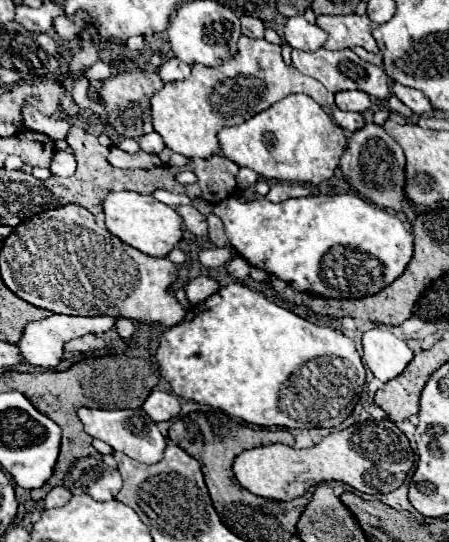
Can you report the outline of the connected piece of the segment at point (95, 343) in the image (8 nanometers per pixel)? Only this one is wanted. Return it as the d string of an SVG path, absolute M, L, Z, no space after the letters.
M86 334L72 339L64 345L64 351L79 351L82 353L105 348L105 341L94 334Z

